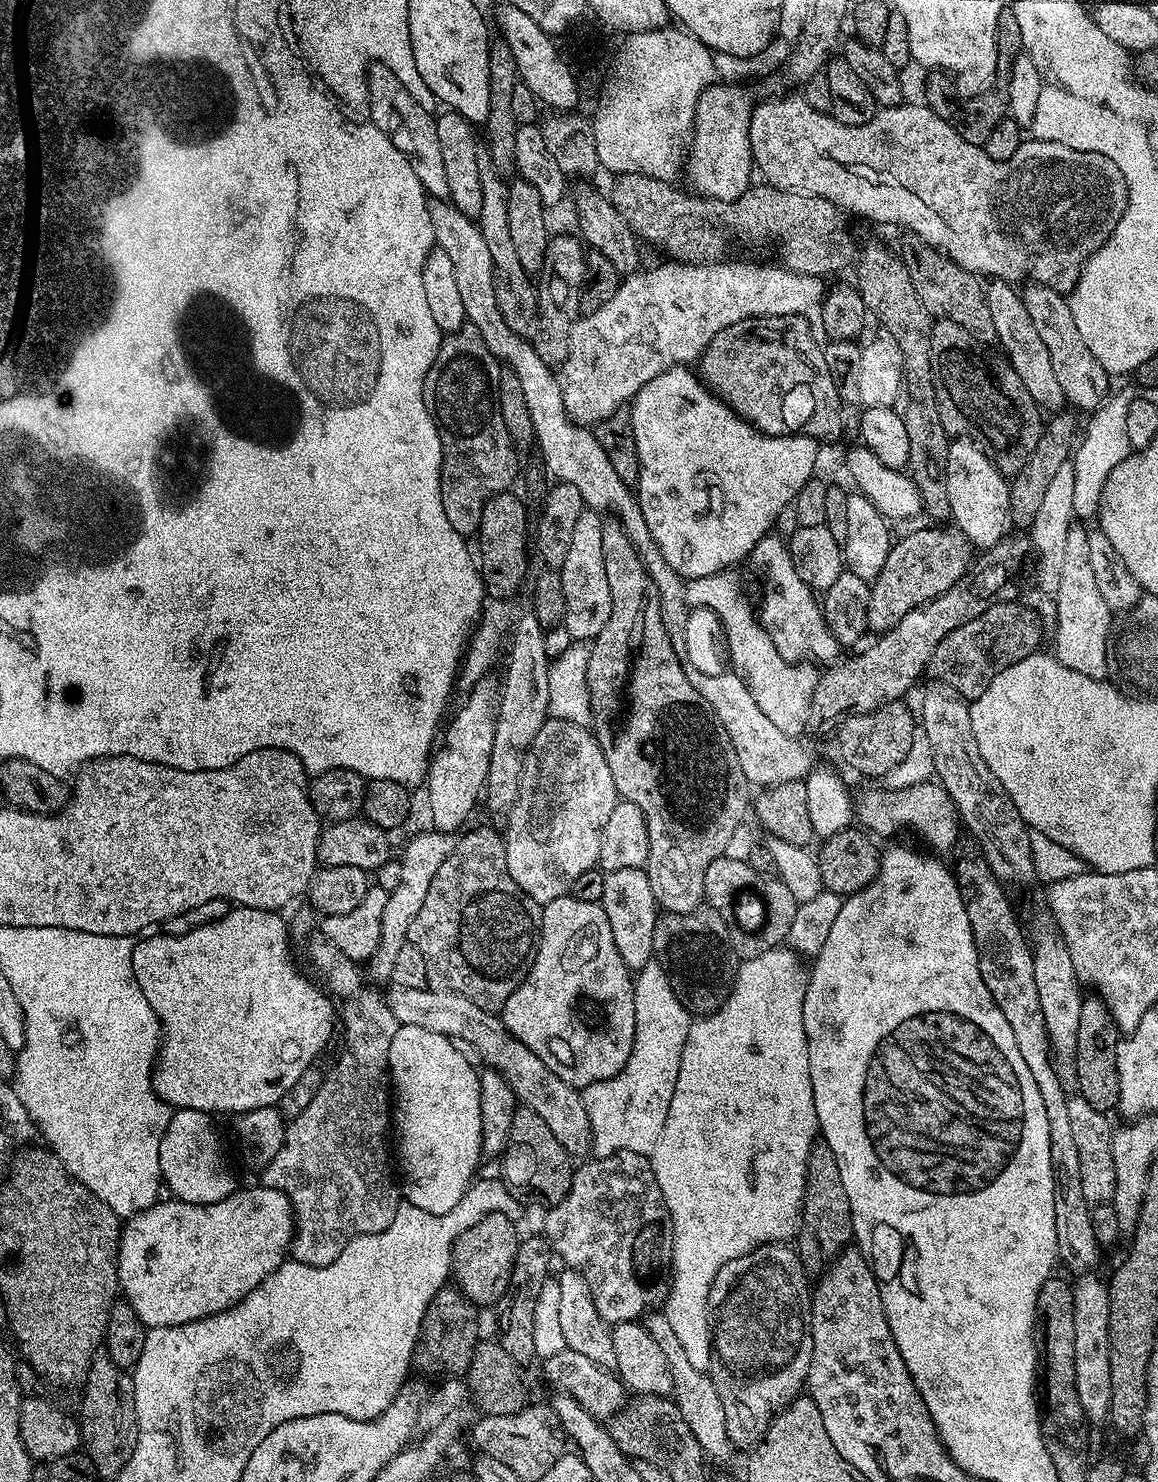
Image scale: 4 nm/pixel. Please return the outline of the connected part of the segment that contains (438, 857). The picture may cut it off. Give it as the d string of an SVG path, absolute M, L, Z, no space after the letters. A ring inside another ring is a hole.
M427 830L420 832L404 848L404 856L399 857L402 866L400 884L386 898L386 907L382 913L382 938L378 942L378 950L374 950L371 960L367 961L366 972L376 980L387 981L392 974L392 964L396 961L398 950L408 943L410 922L418 918L418 910L422 910L422 898L426 898L430 890L430 882L434 874L438 874L438 866L450 858L456 840L449 833Z

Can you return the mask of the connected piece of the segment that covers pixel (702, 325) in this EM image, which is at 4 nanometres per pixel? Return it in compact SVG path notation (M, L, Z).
M721 259L719 262L688 262L692 264L674 264L678 262L668 262L672 264L660 264L657 268L652 268L649 272L637 270L625 275L620 281L620 288L598 310L581 315L580 319L572 325L572 332L568 336L568 353L566 358L558 366L558 383L562 396L562 406L566 414L575 424L585 426L595 426L600 420L605 420L614 410L625 407L632 397L638 394L638 390L654 378L660 376L661 372L675 369L675 364L688 364L691 360L699 361L714 337L722 330L726 330L731 324L737 324L739 320L749 320L751 318L767 318L770 316L795 316L797 314L808 314L808 311L819 309L825 295L825 281L819 276L810 276L803 272L790 272L783 266L771 268L768 264L742 264L738 260Z

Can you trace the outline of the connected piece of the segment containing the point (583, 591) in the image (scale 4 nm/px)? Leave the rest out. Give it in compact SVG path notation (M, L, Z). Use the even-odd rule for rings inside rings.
M583 510L578 514L578 522L574 525L574 535L570 538L570 550L566 550L566 558L558 569L562 582L562 594L566 598L566 614L564 626L572 635L573 641L591 642L598 634L602 634L602 626L606 626L606 618L610 618L612 599L610 598L610 581L606 578L606 562L602 555L602 530L605 521L601 513Z

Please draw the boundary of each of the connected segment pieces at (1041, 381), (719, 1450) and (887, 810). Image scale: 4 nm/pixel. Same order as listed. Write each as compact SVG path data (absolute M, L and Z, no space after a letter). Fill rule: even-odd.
M989 279L984 288L986 306L990 308L990 318L996 330L996 340L1004 347L1004 352L1008 355L1007 363L1016 371L1018 378L1022 378L1022 386L1026 386L1037 408L1045 413L1055 414L1066 404L1062 385L1058 383L1054 366L1050 363L1050 350L1046 350L1038 330L1034 330L1034 322L1030 314L1026 314L1023 295L1012 288L1015 287L1009 281L994 279Z
M649 1315L646 1327L650 1338L658 1342L662 1355L666 1358L666 1366L670 1366L672 1396L682 1418L686 1418L686 1426L690 1426L690 1434L698 1438L698 1446L702 1446L705 1457L712 1459L713 1456L718 1463L726 1463L732 1456L734 1445L726 1430L726 1410L722 1410L722 1398L718 1398L718 1390L714 1390L711 1375L694 1370L694 1365L686 1359L686 1349L682 1346L682 1342L678 1342L678 1334L674 1334L674 1326L670 1326L667 1315Z
M938 782L912 785L909 788L892 788L886 792L868 792L858 800L858 820L869 833L900 832L909 828L917 832L931 851L936 854L948 852L962 833L962 821L950 794Z

